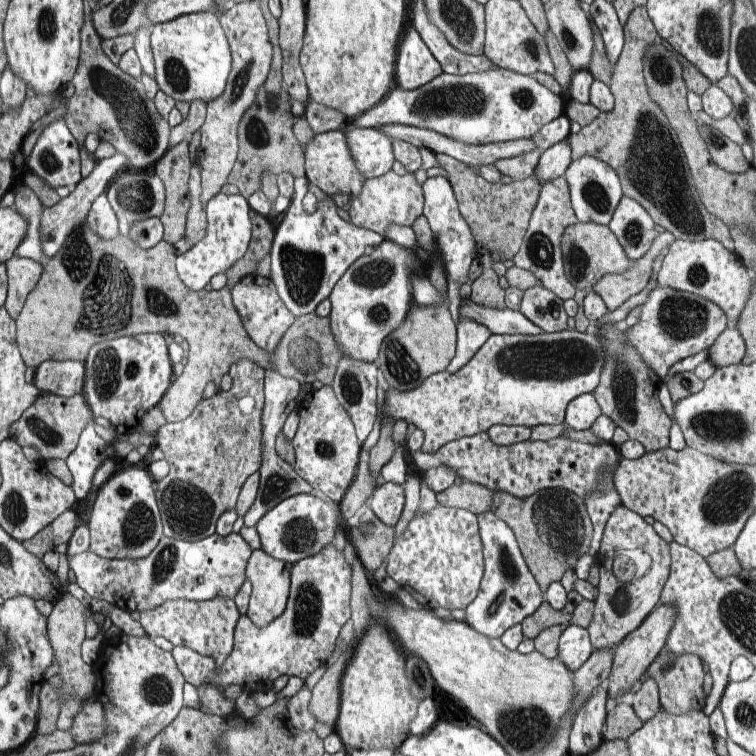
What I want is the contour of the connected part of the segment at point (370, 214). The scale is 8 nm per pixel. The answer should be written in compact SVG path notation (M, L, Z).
M390 169L382 176L365 180L358 198L351 200L349 215L354 226L377 231L380 236L384 236L388 226L411 227L424 213L424 202L424 191L416 182L414 173L401 176Z

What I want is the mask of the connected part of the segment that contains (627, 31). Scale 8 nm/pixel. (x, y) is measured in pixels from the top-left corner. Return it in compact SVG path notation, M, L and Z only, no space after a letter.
M645 6L635 8L623 25L625 43L617 63L614 65L610 90L615 98L615 105L611 111L599 111L598 118L583 126L576 134L570 134L567 138L573 160L583 156L593 156L603 160L611 166L620 178L623 196L628 196L644 206L652 220L662 226L674 236L675 239L684 241L699 241L714 239L722 243L730 252L734 252L735 246L731 237L731 230L713 214L710 214L700 200L700 194L692 181L690 170L687 168L687 160L675 130L672 130L668 118L658 104L648 96L646 80L644 80L643 58L650 44L659 39L654 23L648 16Z

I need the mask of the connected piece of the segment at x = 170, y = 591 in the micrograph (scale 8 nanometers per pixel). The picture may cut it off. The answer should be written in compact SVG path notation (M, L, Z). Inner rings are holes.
M232 532L223 537L214 533L199 541L161 538L160 544L146 558L108 559L88 550L68 557L68 566L74 572L75 585L92 598L100 598L109 604L119 606L122 610L141 613L156 610L169 600L207 601L218 596L234 599L237 591L241 590L242 582L246 580L246 564L249 564L250 554L253 554L250 546L244 542L242 536L238 536L238 533Z

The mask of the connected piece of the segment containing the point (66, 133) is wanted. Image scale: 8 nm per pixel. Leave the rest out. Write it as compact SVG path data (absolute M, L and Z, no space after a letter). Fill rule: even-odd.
M56 118L48 124L38 137L34 148L26 158L26 165L32 173L38 175L48 186L56 189L59 186L77 185L84 175L81 172L82 160L80 158L81 148L70 132L65 118Z

